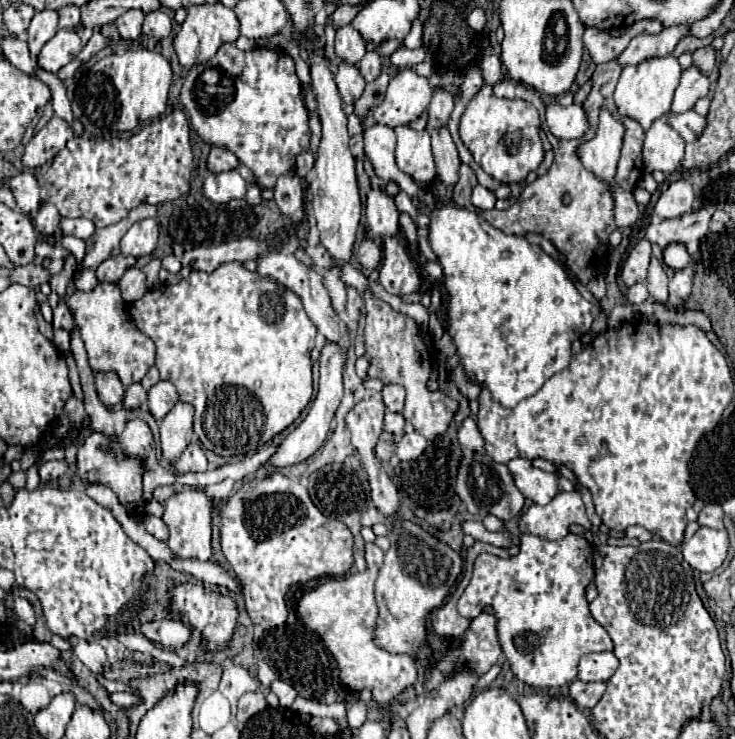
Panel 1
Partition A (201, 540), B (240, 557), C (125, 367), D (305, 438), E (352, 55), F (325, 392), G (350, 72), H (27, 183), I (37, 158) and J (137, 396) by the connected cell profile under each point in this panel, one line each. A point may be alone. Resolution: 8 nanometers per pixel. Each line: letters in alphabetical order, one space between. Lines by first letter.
A
B
C
D F
E
G
H
I
J

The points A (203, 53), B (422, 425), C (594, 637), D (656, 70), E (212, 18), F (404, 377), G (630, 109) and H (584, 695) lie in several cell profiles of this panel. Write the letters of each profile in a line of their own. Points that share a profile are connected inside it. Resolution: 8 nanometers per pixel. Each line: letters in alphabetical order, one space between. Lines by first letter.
A E
B F
C
D G
H

